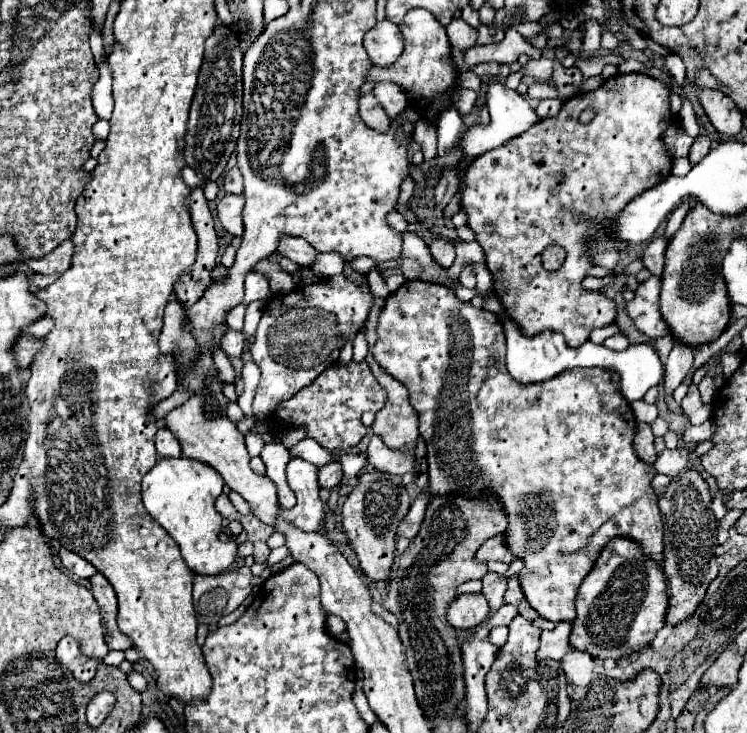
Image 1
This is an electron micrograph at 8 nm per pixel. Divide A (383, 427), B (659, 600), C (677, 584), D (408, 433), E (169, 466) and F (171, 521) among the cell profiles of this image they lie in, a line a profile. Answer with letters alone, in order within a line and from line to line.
A D
B
C
E F

